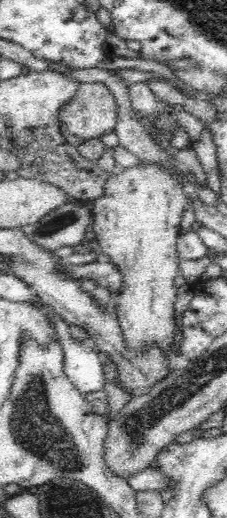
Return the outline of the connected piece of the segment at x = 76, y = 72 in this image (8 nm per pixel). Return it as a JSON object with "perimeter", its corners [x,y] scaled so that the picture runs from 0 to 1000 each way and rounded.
{"perimeter":[[[432,131],[317,133],[273,143],[335,151],[348,160],[454,160],[493,178],[515,199],[520,230],[502,245],[502,257],[524,264],[529,280],[564,288],[564,292],[621,309],[634,309],[634,313],[696,313],[696,317],[775,324],[775,309],[767,307],[767,311],[753,311],[753,307],[736,303],[736,295],[727,295],[709,284],[692,284],[692,280],[674,276],[674,268],[665,268],[661,261],[626,245],[626,220],[581,205],[573,166],[564,166],[564,160],[555,160],[529,145]]]}

